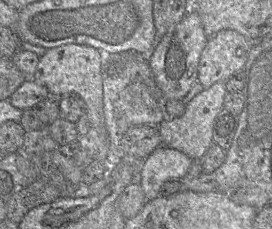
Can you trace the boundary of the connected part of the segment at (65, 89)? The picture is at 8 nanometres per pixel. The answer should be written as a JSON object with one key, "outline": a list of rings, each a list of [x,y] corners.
{"outline":[[[65,44],[47,49],[40,57],[32,80],[45,86],[54,98],[75,94],[83,99],[90,129],[86,135],[79,137],[78,142],[81,149],[86,150],[92,160],[104,162],[107,165],[110,139],[104,114],[103,53],[94,47],[79,44]]]}

